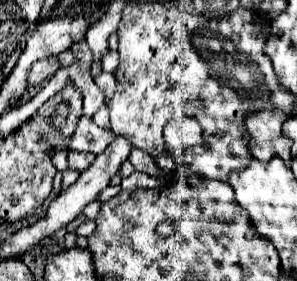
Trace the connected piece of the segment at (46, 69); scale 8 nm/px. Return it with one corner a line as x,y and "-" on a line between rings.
53,55
37,61
37,64
33,64
33,66
31,66
31,70
29,70
29,76
27,76
27,88
25,88
25,92
23,92
23,94
31,92
31,90
33,90
35,86
39,86
45,78
53,76
60,67
61,65
57,57

